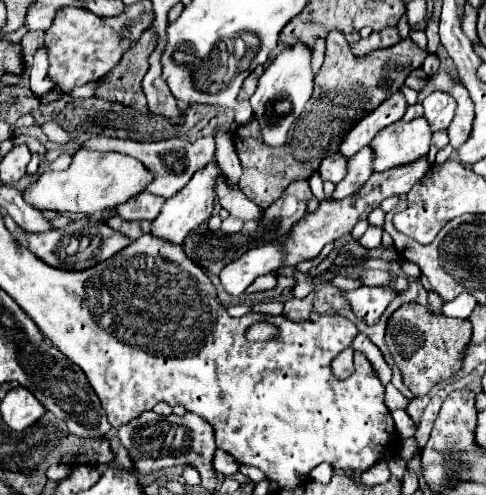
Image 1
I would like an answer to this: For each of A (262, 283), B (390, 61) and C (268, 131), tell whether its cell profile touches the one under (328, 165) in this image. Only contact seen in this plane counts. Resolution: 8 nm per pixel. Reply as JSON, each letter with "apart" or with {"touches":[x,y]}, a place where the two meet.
{"A":"apart","B":{"touches":[323,157]},"C":"apart"}

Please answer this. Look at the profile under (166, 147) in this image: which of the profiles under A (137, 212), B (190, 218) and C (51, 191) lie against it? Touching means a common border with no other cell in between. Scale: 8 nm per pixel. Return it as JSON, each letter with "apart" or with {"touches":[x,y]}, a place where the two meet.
{"A":{"touches":[156,194]},"B":{"touches":[190,178]},"C":{"touches":[127,154]}}

